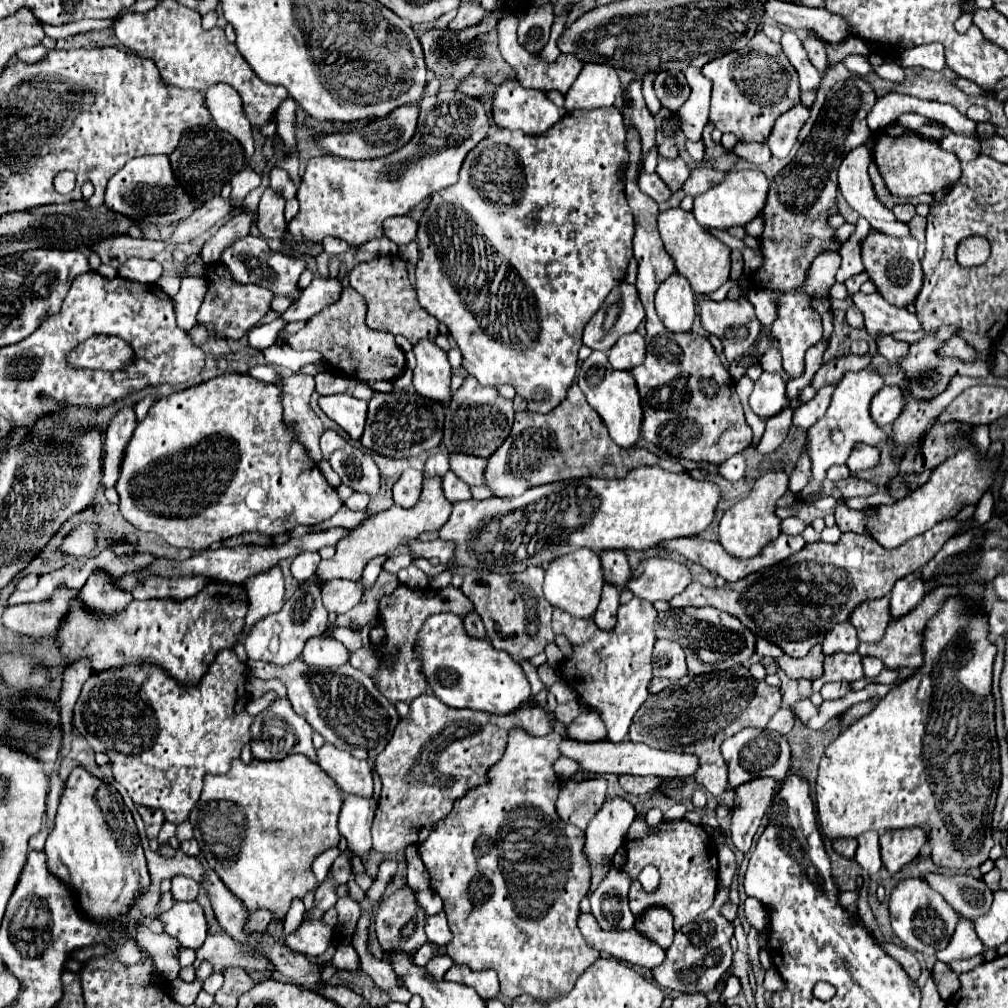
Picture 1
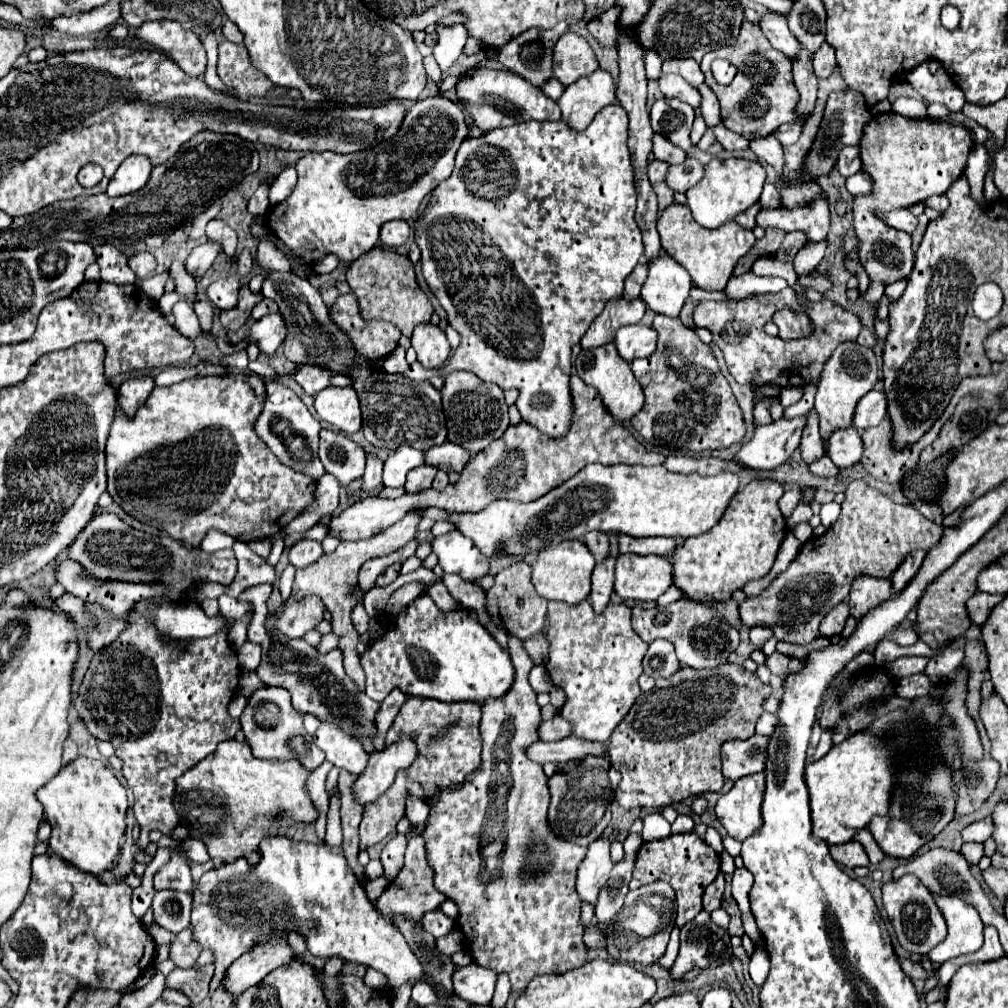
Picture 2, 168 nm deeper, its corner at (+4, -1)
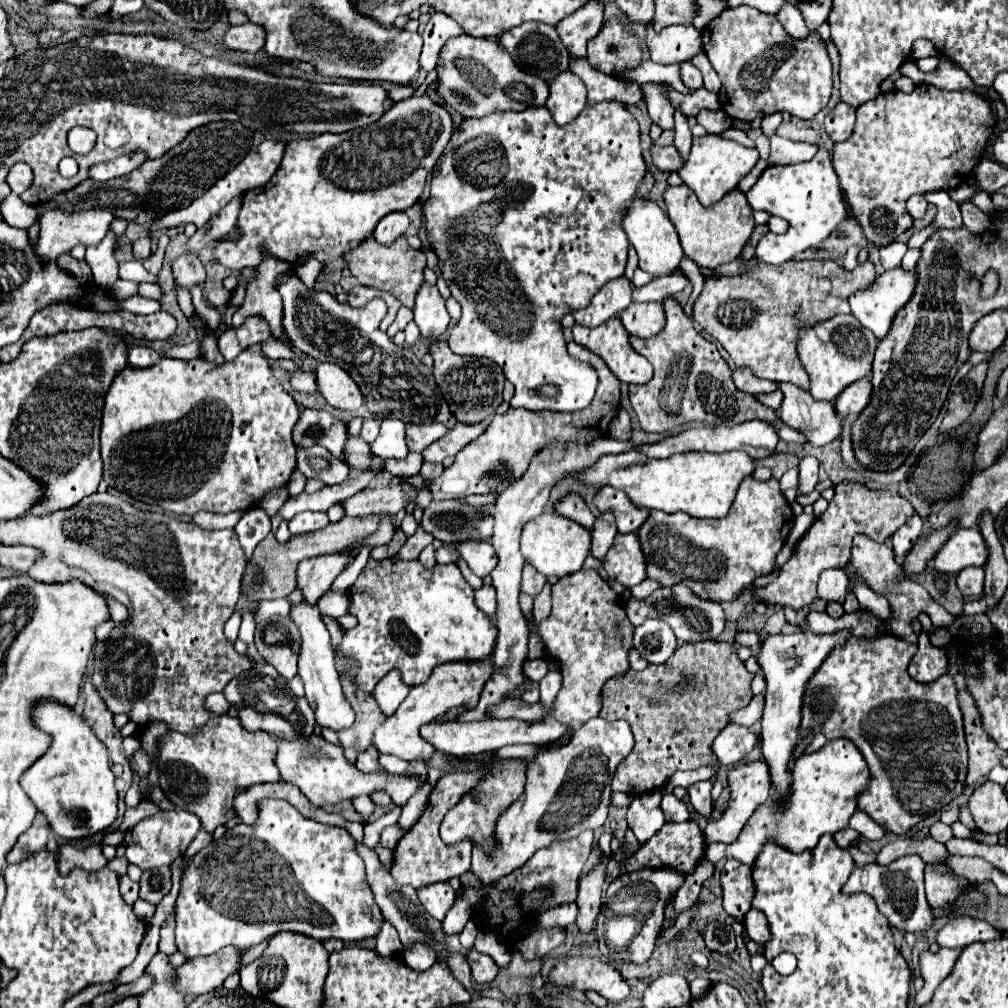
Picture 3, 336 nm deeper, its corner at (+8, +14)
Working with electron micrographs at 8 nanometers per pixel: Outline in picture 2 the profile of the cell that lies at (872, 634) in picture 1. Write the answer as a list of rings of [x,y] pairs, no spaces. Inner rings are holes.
[[[857,576],[849,592],[851,616],[861,620],[871,608],[879,606],[889,596],[891,596],[891,580],[881,580],[875,576]]]

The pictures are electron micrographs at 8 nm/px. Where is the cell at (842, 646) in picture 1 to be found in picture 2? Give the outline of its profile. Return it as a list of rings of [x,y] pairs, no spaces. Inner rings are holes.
[[[841,602],[841,604],[837,604],[837,608],[833,608],[827,616],[825,616],[825,620],[821,620],[821,628],[819,628],[819,632],[823,634],[823,636],[835,636],[835,634],[839,634],[841,630],[843,630],[843,626],[845,626],[845,620],[849,618],[849,604],[847,602]]]

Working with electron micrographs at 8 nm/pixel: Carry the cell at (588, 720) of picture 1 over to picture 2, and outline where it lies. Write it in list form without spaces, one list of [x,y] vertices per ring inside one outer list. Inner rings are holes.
[[[559,714],[553,716],[547,722],[541,722],[541,728],[537,728],[537,734],[543,742],[553,742],[553,740],[561,740],[565,736],[571,734],[571,724],[567,720],[563,720]]]

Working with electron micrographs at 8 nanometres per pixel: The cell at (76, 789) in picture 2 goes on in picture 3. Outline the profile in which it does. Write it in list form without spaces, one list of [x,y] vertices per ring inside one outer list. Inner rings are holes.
[[[39,703],[35,707],[35,723],[53,737],[53,745],[23,773],[21,787],[59,837],[83,839],[107,831],[117,819],[117,789],[105,745],[73,709],[57,703]]]

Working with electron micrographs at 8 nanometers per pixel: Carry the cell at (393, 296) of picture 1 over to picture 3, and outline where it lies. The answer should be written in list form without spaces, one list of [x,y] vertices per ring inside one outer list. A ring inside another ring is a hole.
[[[369,235],[367,239],[363,239],[355,249],[347,251],[345,255],[345,263],[349,265],[351,275],[365,287],[375,287],[381,291],[391,293],[393,297],[397,297],[401,301],[401,305],[413,309],[415,303],[415,295],[421,289],[421,285],[425,283],[423,279],[423,269],[425,269],[425,255],[423,251],[415,251],[409,247],[409,243],[405,241],[405,237],[399,237],[395,243],[391,245],[381,245],[377,243],[377,239],[373,235]]]

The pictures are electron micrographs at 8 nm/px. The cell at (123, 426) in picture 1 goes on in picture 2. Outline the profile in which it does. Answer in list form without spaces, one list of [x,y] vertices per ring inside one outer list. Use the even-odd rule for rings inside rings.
[[[139,376],[139,378],[125,380],[119,386],[119,408],[123,408],[125,414],[133,416],[133,412],[141,404],[145,404],[145,400],[149,398],[153,388],[155,388],[155,378],[153,376]]]

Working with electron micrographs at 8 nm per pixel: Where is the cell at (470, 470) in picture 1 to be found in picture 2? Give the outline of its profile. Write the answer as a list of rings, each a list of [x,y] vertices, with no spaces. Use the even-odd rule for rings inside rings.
[[[451,442],[439,444],[437,448],[429,448],[429,452],[425,452],[425,464],[437,466],[443,472],[461,472],[469,458],[471,454],[465,452],[465,448]]]

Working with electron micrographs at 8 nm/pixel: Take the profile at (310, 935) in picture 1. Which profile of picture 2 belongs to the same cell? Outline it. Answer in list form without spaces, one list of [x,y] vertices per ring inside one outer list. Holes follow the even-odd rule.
[[[275,938],[269,940],[267,944],[257,946],[255,950],[239,956],[227,970],[221,986],[233,994],[239,996],[245,992],[249,986],[259,984],[269,972],[279,968],[281,964],[289,964],[295,954],[289,948],[285,938]]]

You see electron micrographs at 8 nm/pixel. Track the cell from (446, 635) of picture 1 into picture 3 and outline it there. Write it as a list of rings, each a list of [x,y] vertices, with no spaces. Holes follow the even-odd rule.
[[[369,559],[359,579],[349,589],[351,607],[349,613],[357,617],[357,627],[347,631],[341,643],[341,651],[345,657],[353,657],[357,665],[355,681],[363,691],[373,691],[377,681],[387,675],[391,669],[401,671],[403,681],[413,687],[421,685],[431,677],[431,671],[437,665],[453,663],[453,661],[483,661],[495,651],[497,643],[497,625],[489,619],[481,609],[477,609],[473,601],[473,589],[463,579],[459,567],[455,563],[435,565],[433,569],[425,569],[419,561],[375,561]]]

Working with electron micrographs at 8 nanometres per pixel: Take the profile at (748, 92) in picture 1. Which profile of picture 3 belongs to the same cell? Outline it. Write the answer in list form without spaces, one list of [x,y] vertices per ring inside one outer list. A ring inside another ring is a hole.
[[[735,7],[725,9],[719,17],[715,17],[703,29],[703,53],[709,57],[713,69],[721,79],[719,103],[723,111],[735,121],[753,121],[757,117],[765,117],[777,111],[787,111],[801,119],[815,117],[829,101],[831,95],[831,61],[825,45],[819,41],[815,33],[811,33],[809,41],[793,41],[777,17],[765,17],[765,13],[753,7]]]

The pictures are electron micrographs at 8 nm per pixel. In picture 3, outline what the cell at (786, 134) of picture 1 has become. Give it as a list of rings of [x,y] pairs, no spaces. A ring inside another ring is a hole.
[[[785,1],[785,5],[781,7],[781,13],[777,15],[779,23],[783,25],[783,29],[787,31],[789,37],[797,39],[797,41],[803,41],[809,37],[809,29],[807,25],[803,23],[803,17],[799,13],[799,9],[793,9],[793,5],[789,5],[789,1]]]

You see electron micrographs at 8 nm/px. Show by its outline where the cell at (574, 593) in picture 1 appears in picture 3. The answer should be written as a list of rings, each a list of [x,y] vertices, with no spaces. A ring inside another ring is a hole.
[[[545,511],[541,517],[529,521],[521,535],[521,553],[545,577],[565,577],[579,571],[591,549],[591,535],[585,527],[569,521],[557,511]]]

